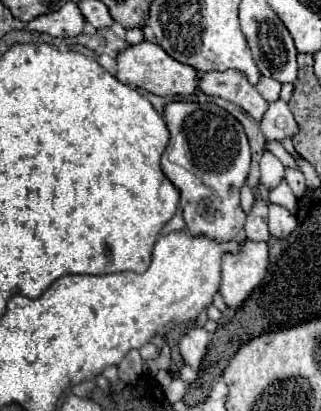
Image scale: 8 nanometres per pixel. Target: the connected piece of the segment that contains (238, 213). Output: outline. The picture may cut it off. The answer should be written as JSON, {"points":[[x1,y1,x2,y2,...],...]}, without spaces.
{"points":[[170,102,170,104,166,104,166,108,164,108,164,120,166,120,166,126,170,132,168,146,172,144,174,147,180,148,179,151,184,152,183,147,187,144,188,160,190,160,190,164,196,168,196,172,190,172,190,170,186,170,186,168,180,168,180,166,172,164,168,158,162,158,162,170,164,170,164,174,166,174,168,180,180,190,180,206,182,206,182,210,184,210,184,222,186,222,188,232,190,232,190,234,204,234,204,236,214,238,214,240,218,240,218,242,228,242,228,240,238,240,238,238,242,238,240,234,242,234,242,228,244,228,246,214,244,214,244,210,240,208,240,188,244,186,246,176,248,176,248,170,250,170,251,166,251,150,250,146,248,146,248,138,246,138,246,132,244,132,244,128,242,128,242,124,240,124,232,114,228,114,224,108,220,108,220,106,216,106,216,104,198,104,198,102]]}

